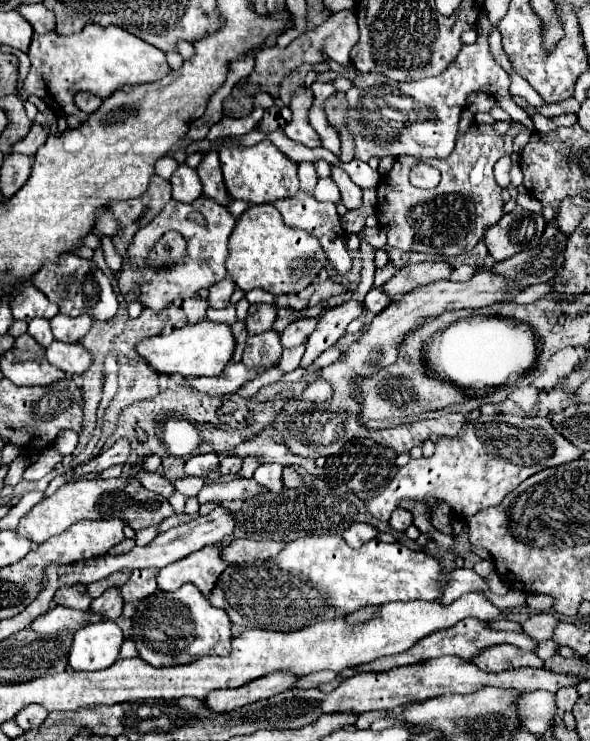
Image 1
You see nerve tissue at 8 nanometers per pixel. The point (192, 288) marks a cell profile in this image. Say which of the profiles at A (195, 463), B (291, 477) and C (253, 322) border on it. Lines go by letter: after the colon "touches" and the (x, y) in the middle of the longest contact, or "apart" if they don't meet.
A: apart
B: apart
C: apart

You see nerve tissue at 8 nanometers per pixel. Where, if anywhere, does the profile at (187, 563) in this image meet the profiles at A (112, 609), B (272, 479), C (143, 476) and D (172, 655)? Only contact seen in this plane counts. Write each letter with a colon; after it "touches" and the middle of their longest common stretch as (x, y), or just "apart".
A: apart
B: apart
C: apart
D: touches (184, 584)

